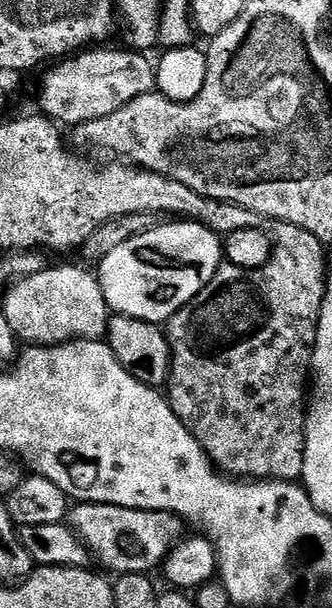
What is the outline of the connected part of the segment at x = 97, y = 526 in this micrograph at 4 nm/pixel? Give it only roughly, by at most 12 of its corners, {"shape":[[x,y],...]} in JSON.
{"shape":[[79,502],[68,525],[114,575],[149,574],[175,514]]}

